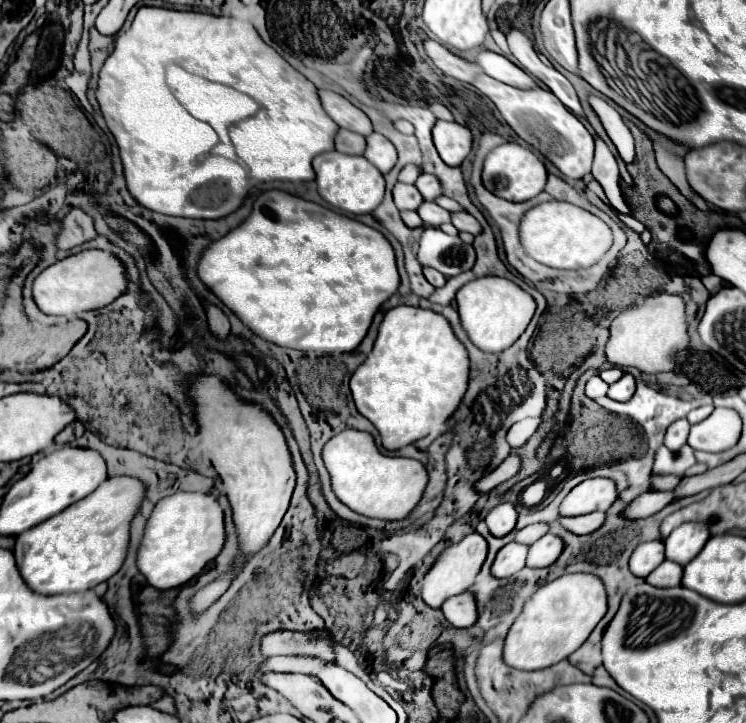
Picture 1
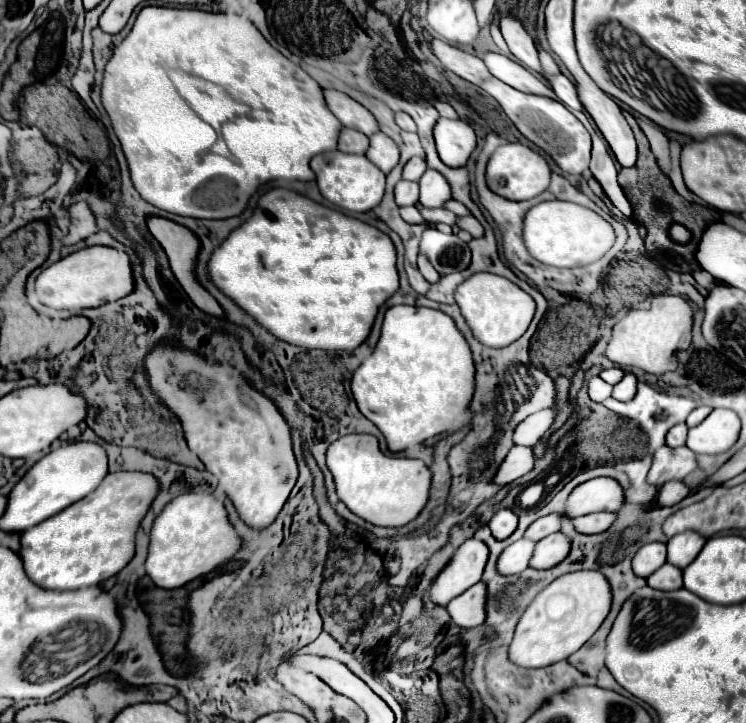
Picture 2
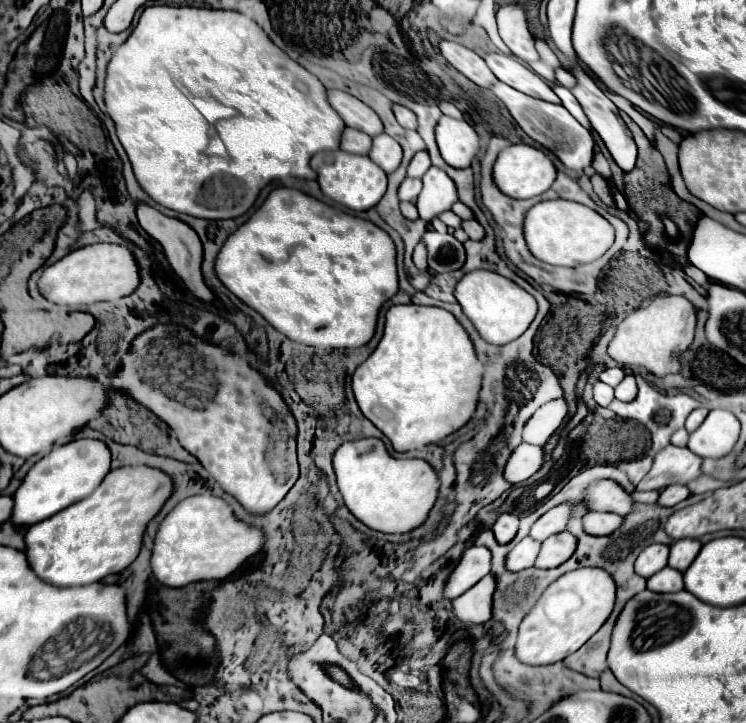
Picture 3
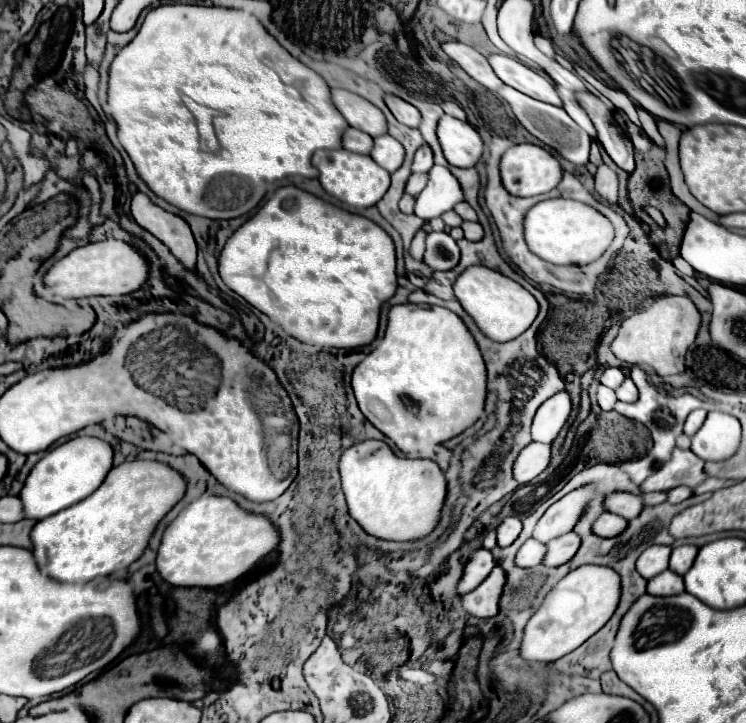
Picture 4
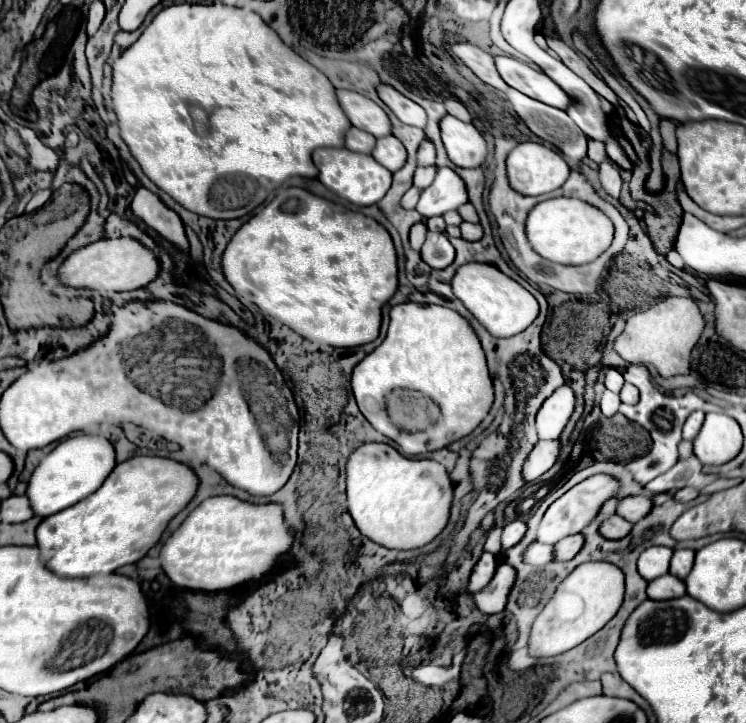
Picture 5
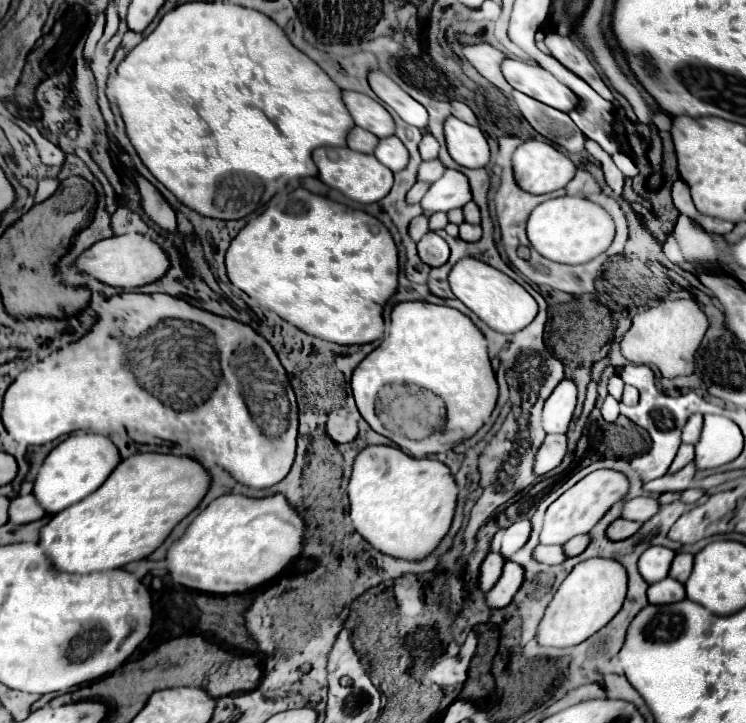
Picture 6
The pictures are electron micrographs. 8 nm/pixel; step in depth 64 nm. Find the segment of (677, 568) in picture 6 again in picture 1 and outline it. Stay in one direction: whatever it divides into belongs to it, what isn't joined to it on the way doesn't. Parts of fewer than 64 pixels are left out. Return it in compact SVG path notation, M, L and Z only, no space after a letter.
M684 522L676 526L668 538L664 538L666 558L678 562L680 566L686 566L704 548L708 538L710 538L708 524Z

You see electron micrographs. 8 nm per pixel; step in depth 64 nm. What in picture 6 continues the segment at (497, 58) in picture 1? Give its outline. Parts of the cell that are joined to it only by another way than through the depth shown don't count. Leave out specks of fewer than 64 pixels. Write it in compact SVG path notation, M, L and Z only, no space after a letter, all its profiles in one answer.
M506 58L500 68L512 88L536 98L542 104L562 112L570 112L578 104L578 96L538 64Z

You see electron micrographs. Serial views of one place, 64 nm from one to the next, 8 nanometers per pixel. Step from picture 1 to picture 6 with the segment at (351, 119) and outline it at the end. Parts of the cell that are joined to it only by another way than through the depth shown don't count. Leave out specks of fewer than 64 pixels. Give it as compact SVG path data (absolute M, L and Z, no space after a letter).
M342 92L342 100L354 118L354 124L372 132L378 138L386 138L394 134L394 120L386 112L384 106L380 106L376 100L372 100L366 94L360 92Z

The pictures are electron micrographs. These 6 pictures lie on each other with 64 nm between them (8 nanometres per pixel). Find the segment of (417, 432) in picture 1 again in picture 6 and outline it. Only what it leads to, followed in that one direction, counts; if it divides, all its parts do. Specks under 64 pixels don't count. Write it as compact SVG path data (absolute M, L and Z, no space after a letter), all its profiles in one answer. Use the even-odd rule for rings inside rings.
M400 302L392 310L388 338L382 340L382 344L356 366L352 374L352 394L362 418L376 432L394 440L404 454L424 458L426 454L446 452L458 442L474 436L496 406L498 384L490 366L486 340L468 316L448 306L436 306L428 302ZM392 382L416 384L440 396L446 404L446 424L442 432L424 440L410 440L404 436L394 436L390 430L386 430L376 414L374 402L378 390Z

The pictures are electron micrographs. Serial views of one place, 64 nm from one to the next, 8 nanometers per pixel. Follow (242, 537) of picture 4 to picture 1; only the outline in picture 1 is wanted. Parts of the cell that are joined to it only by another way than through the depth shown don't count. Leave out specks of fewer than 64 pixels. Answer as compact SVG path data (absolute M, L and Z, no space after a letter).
M176 492L162 498L144 528L136 552L136 566L150 586L158 590L184 586L214 560L224 544L224 514L220 504L202 492Z

